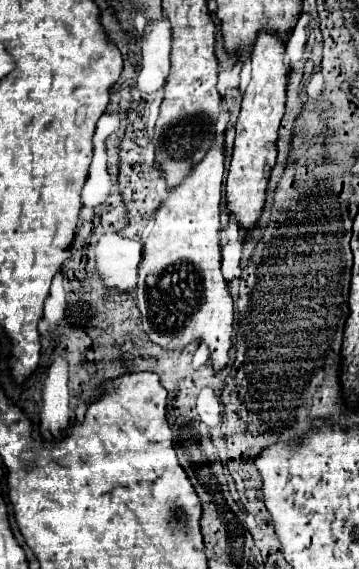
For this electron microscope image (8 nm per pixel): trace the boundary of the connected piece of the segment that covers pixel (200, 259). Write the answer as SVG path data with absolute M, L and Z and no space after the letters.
M214 144L210 148L210 152L206 154L206 158L190 170L190 174L184 178L184 182L168 194L166 204L154 214L152 230L150 230L148 238L144 240L144 258L142 258L140 268L138 268L138 290L136 290L136 304L140 308L140 326L148 334L148 338L164 350L182 350L192 342L204 342L210 350L210 364L212 364L214 372L222 372L230 362L228 352L232 348L232 322L234 322L232 296L228 292L228 284L224 282L224 276L222 276L222 270L220 270L220 196L222 196L220 190L222 190L222 178L224 178L224 154L220 152L218 144Z

